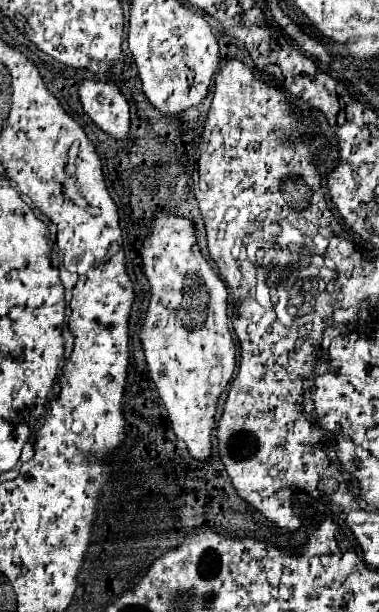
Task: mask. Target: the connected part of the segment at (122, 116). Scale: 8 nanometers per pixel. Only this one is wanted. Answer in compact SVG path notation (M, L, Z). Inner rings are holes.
M84 79L78 85L84 113L108 135L122 139L130 129L128 101L112 81Z

